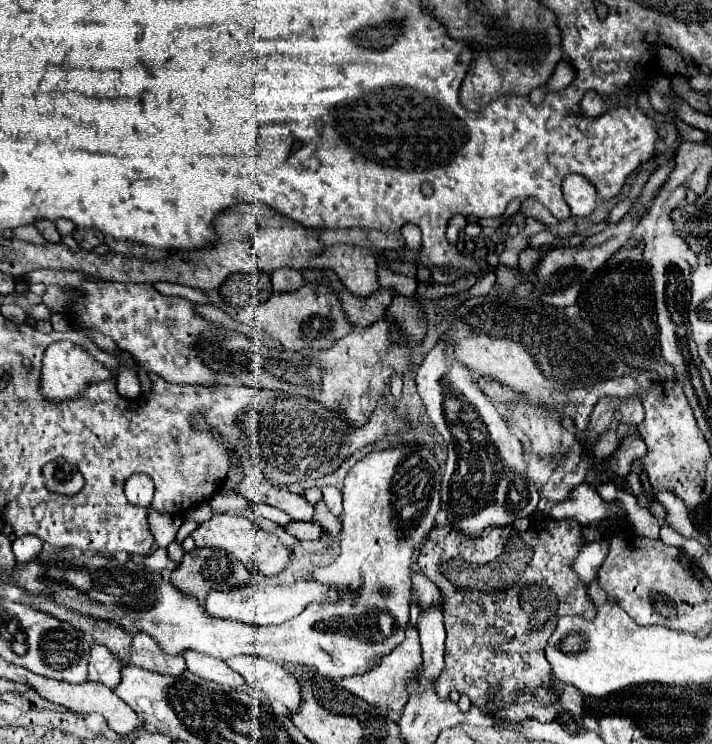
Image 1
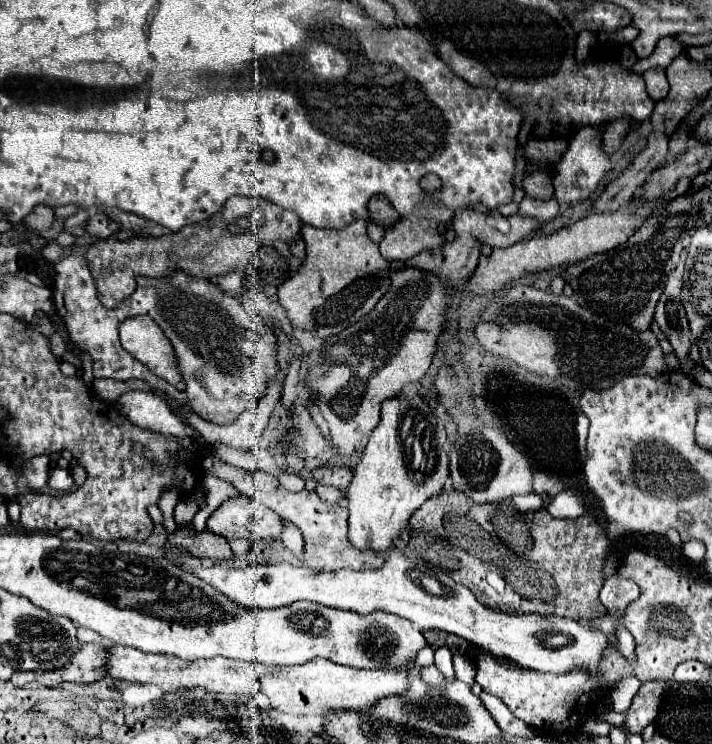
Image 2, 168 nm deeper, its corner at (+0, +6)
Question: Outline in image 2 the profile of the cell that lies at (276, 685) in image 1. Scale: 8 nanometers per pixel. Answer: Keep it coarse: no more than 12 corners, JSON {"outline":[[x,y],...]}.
{"outline":[[313,658],[273,668],[275,710],[325,716],[405,694],[411,664],[357,670]]}

